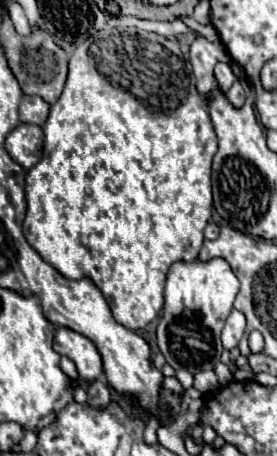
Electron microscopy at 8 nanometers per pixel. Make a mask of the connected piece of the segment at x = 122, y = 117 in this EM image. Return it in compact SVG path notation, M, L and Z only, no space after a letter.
M106 28L96 38L88 38L82 42L74 54L70 56L70 72L66 86L56 100L54 106L50 106L50 116L44 124L44 152L40 162L28 170L26 176L26 220L24 220L24 236L30 242L30 246L46 260L50 262L64 278L80 280L90 278L96 288L104 294L112 316L118 324L140 330L146 324L150 324L164 306L164 282L170 266L174 262L196 262L198 252L204 242L204 228L212 216L212 156L218 148L218 140L212 128L210 114L206 110L204 100L198 96L194 88L194 76L190 62L182 56L180 46L146 30L138 28Z

